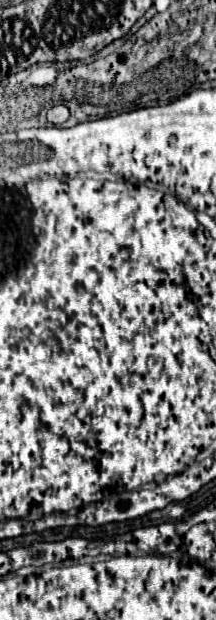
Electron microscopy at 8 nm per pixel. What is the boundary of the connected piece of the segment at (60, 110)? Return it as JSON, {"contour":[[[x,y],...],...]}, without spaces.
{"contour":[[[53,105],[47,113],[47,121],[53,125],[63,125],[69,119],[69,109],[65,105]]]}

